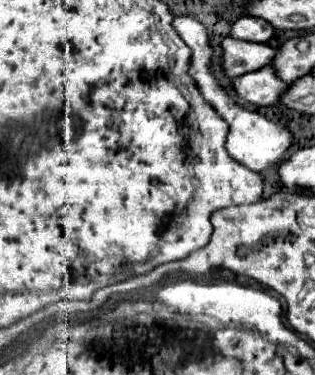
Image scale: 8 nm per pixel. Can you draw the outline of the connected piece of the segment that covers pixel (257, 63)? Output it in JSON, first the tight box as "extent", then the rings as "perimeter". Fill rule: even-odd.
{"extent":[223,37,277,77],"perimeter":[[[225,37],[223,43],[223,69],[229,77],[241,77],[245,73],[253,73],[271,65],[277,55],[277,49],[267,43],[241,41],[233,37]]]}

